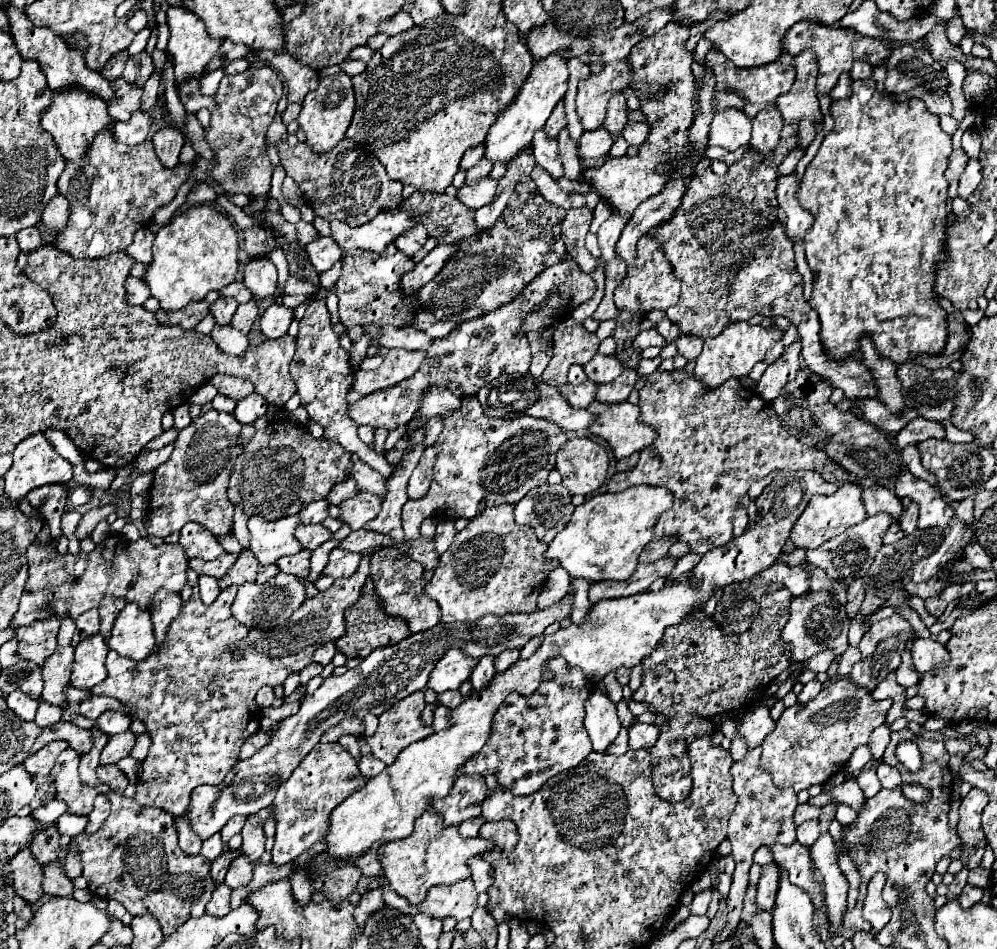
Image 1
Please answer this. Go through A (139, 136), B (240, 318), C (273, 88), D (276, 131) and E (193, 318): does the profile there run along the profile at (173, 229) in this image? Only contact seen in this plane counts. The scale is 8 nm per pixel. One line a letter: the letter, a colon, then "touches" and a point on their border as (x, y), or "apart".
A: apart
B: apart
C: touches (169, 220)
D: apart
E: touches (182, 307)

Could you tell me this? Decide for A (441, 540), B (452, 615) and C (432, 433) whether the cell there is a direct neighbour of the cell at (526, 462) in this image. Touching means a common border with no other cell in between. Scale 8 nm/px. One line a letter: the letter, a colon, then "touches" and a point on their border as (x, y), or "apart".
A: touches (446, 519)
B: touches (490, 507)
C: touches (441, 430)

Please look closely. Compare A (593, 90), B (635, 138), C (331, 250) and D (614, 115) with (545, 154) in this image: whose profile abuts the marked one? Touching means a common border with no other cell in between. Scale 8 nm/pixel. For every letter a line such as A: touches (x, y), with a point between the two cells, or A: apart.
A: apart
B: apart
C: apart
D: apart

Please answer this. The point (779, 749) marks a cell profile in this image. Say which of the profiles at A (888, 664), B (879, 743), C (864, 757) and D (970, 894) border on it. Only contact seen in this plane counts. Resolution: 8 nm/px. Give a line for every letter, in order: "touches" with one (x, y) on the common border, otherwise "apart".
A: touches (857, 686)
B: touches (873, 730)
C: touches (852, 753)
D: apart

